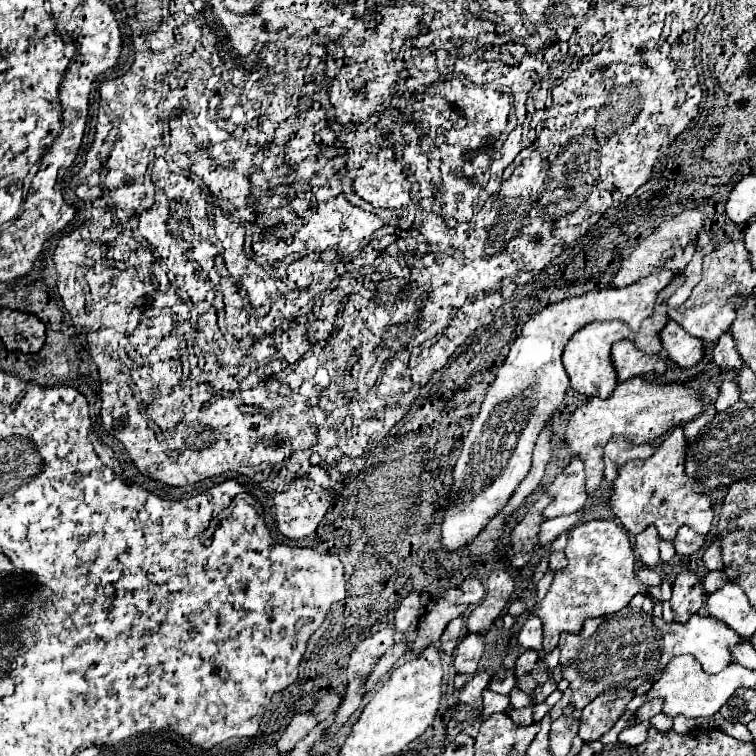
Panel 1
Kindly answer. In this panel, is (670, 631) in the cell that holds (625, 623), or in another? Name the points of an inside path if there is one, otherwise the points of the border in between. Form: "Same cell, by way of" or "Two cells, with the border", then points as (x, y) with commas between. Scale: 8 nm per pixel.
Same cell, by way of (642, 620), (649, 625)

